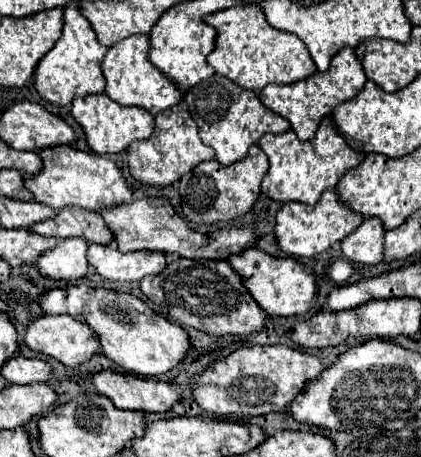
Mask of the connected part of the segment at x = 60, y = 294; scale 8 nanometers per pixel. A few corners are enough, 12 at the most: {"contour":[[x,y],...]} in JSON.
{"contour":[[52,289],[44,313],[86,321],[102,353],[154,377],[190,335],[132,293]]}

